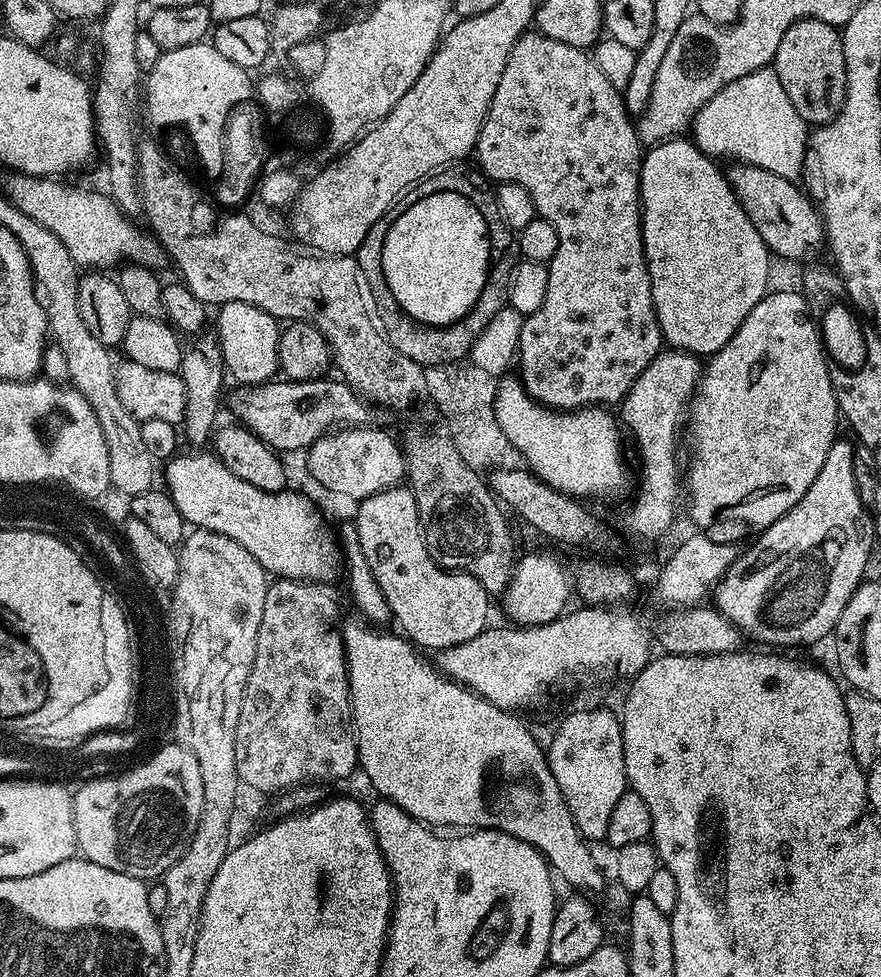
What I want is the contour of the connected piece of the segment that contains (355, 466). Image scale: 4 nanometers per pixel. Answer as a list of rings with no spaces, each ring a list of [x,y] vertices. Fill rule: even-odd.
[[[372,427],[333,430],[307,448],[308,472],[326,491],[359,502],[387,488],[397,487],[405,479],[406,461],[397,437],[395,440],[382,429]]]

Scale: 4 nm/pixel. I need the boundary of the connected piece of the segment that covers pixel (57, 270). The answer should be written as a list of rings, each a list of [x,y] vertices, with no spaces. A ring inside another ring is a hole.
[[[17,208],[7,209],[6,223],[8,229],[18,238],[22,250],[26,254],[29,266],[32,267],[32,285],[34,294],[38,298],[38,306],[48,319],[48,330],[51,339],[56,339],[60,352],[64,355],[64,364],[68,367],[71,387],[76,388],[86,402],[94,410],[98,418],[98,426],[102,426],[102,438],[106,438],[106,454],[110,454],[111,487],[117,488],[125,498],[142,494],[154,487],[152,475],[157,465],[154,463],[150,451],[142,443],[141,421],[136,420],[122,406],[122,398],[118,398],[116,385],[117,361],[112,360],[113,353],[105,344],[98,342],[90,330],[86,330],[86,322],[82,322],[82,314],[78,310],[78,286],[80,276],[78,266],[70,258],[66,246],[42,222],[34,222]]]

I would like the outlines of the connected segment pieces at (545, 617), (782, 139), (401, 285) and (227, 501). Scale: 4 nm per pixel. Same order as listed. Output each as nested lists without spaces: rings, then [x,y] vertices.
[[[528,552],[519,557],[516,567],[512,569],[512,581],[502,593],[504,612],[511,623],[529,628],[546,624],[555,625],[556,619],[563,616],[569,607],[568,599],[574,596],[574,580],[564,569],[564,564],[548,552]]]
[[[769,66],[767,68],[754,70],[734,82],[722,86],[722,90],[718,90],[718,94],[714,94],[714,98],[710,98],[710,102],[706,102],[706,106],[702,106],[702,110],[698,110],[695,120],[693,120],[690,125],[690,136],[694,143],[699,146],[700,151],[704,152],[707,156],[713,158],[729,156],[729,161],[749,164],[750,166],[762,166],[762,170],[770,170],[770,174],[778,174],[781,178],[796,182],[801,179],[799,176],[800,171],[804,168],[804,160],[806,164],[810,128],[809,125],[804,123],[804,119],[798,114],[798,110],[794,110],[794,102],[790,102],[790,97],[786,95],[786,90],[782,90],[782,82],[778,82],[778,74],[776,73],[775,67]]]
[[[442,192],[430,194],[406,209],[386,234],[382,250],[382,266],[386,282],[399,302],[402,311],[421,326],[446,327],[458,322],[478,302],[488,278],[494,257],[488,241],[488,222],[469,197],[460,193]]]
[[[192,450],[189,456],[176,454],[167,461],[164,472],[166,491],[172,497],[174,506],[182,514],[185,525],[193,529],[205,528],[208,532],[234,538],[238,546],[246,546],[265,572],[281,580],[310,580],[317,584],[328,584],[342,572],[342,549],[337,537],[324,525],[320,512],[304,496],[293,490],[282,492],[263,492],[250,482],[242,482],[238,474],[230,474],[226,466],[208,450]]]

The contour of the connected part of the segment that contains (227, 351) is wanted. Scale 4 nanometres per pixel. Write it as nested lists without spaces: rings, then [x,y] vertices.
[[[226,302],[219,305],[217,314],[214,316],[214,324],[216,320],[216,329],[214,335],[220,346],[220,353],[224,359],[224,366],[229,377],[232,376],[240,386],[255,386],[258,384],[269,383],[277,375],[280,363],[278,362],[278,342],[280,341],[281,325],[275,316],[266,314],[266,310],[262,310],[258,306],[250,306],[246,302]]]

